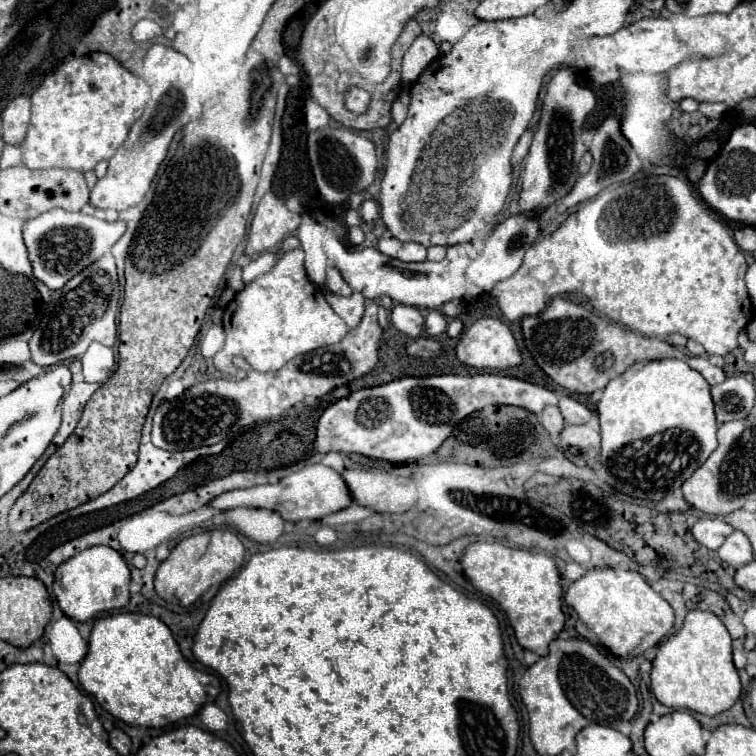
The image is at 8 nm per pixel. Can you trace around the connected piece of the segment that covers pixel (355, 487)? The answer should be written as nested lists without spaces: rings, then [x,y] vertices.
[[[344,470],[342,478],[352,494],[352,498],[374,512],[406,512],[416,504],[418,492],[410,478],[394,476],[388,472],[368,472],[368,470]]]

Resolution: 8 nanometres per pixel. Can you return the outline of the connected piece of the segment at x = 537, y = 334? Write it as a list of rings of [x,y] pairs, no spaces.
[[[554,298],[550,306],[538,314],[522,320],[522,332],[526,338],[526,348],[538,362],[538,366],[562,388],[568,388],[578,394],[592,394],[602,390],[612,378],[620,376],[628,366],[642,360],[660,360],[660,358],[680,358],[688,362],[704,380],[712,386],[724,382],[724,370],[712,366],[706,356],[684,354],[680,348],[670,346],[660,338],[640,336],[632,330],[626,330],[614,322],[608,322],[580,304],[574,304],[564,298]]]

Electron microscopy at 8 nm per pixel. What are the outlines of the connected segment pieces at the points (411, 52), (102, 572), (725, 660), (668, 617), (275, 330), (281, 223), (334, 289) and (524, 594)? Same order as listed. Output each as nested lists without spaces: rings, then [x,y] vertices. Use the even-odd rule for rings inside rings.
[[[418,36],[412,46],[408,48],[408,52],[404,54],[404,62],[402,62],[402,82],[404,84],[414,84],[416,78],[426,70],[426,66],[436,60],[440,54],[440,50],[436,48],[434,40],[430,36]]]
[[[92,546],[58,566],[54,574],[54,594],[60,610],[68,618],[86,622],[98,612],[116,610],[130,602],[130,568],[118,550],[110,546]]]
[[[688,612],[682,630],[658,646],[652,666],[652,692],[656,700],[674,710],[686,709],[716,716],[734,706],[742,684],[732,662],[732,638],[720,618],[712,612]]]
[[[592,568],[570,584],[564,600],[578,616],[576,630],[592,644],[606,646],[614,656],[624,660],[636,658],[656,646],[674,626],[672,606],[652,590],[642,574],[630,570]]]
[[[300,248],[280,254],[270,272],[246,284],[234,296],[224,310],[222,328],[226,330],[226,344],[214,356],[214,366],[236,378],[244,378],[246,372],[232,364],[234,356],[242,356],[258,372],[276,372],[298,354],[336,344],[348,334],[346,322],[330,308],[322,290],[308,280]]]
[[[266,192],[250,224],[246,254],[254,256],[276,248],[278,242],[282,242],[298,226],[300,216],[290,212],[274,192]]]
[[[330,266],[326,272],[324,288],[332,294],[338,294],[338,296],[350,296],[352,294],[352,288],[344,282],[344,278],[340,278],[340,272],[334,266]]]
[[[474,542],[466,548],[464,558],[462,558],[462,568],[468,580],[476,590],[480,590],[486,596],[492,596],[508,614],[510,624],[514,628],[516,640],[522,648],[536,652],[538,656],[548,654],[548,644],[558,638],[558,634],[564,628],[566,616],[562,612],[562,586],[560,586],[560,574],[556,568],[554,558],[546,554],[536,554],[530,550],[520,550],[520,548],[510,548],[500,542]]]

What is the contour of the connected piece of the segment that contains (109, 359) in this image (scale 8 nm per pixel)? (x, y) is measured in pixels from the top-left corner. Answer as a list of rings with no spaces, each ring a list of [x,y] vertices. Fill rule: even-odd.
[[[92,342],[78,360],[82,364],[82,374],[86,382],[102,386],[114,372],[114,352],[100,342]]]

